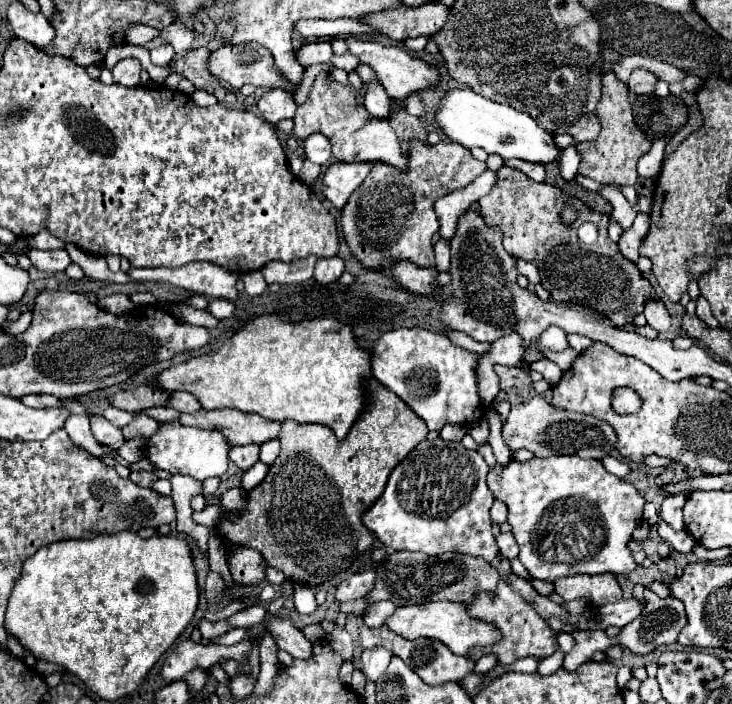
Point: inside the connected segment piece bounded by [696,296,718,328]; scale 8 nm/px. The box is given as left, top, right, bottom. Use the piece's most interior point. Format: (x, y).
(703, 312)

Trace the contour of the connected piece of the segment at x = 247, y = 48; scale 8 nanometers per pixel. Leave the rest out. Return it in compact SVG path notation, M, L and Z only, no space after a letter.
M246 42L246 44L236 44L236 46L220 46L218 50L210 52L208 56L208 72L224 82L228 82L234 90L240 90L244 84L252 84L252 86L258 86L258 88L286 88L286 90L294 90L284 78L282 74L276 70L274 66L274 60L272 60L272 54L256 44L256 42Z

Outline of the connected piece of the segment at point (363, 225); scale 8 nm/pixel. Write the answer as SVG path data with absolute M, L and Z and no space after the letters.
M420 140L408 142L408 168L398 170L390 164L374 164L368 178L360 184L360 188L350 196L348 204L342 210L342 232L352 254L366 266L376 268L386 266L390 260L412 260L418 266L436 266L434 264L434 250L432 250L432 236L438 232L438 218L434 212L434 202L440 196L446 196L454 190L466 188L472 180L476 180L482 172L486 172L486 164L472 158L470 150L454 144L450 140L442 140L436 146L428 146Z

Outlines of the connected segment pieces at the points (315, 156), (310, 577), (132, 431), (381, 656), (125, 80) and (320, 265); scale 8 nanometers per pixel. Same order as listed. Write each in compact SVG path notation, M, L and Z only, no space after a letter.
M312 134L304 140L304 152L306 158L316 164L326 164L332 158L332 146L320 134Z
M374 378L368 382L368 388L372 388L370 404L344 440L336 440L334 432L320 424L282 422L282 450L270 466L268 476L260 486L248 492L246 510L242 514L224 514L216 528L224 544L228 542L258 550L266 558L268 566L284 572L286 580L306 586L320 586L332 580L372 550L376 536L364 528L362 516L372 502L376 502L376 496L384 492L388 472L392 472L392 468L396 468L396 464L400 464L400 460L404 460L404 456L426 438L428 428L404 402L400 402L396 394L388 392Z
M136 414L132 418L132 422L122 428L122 434L124 434L124 438L148 438L156 430L156 426L158 426L158 422L152 420L150 416Z
M372 648L372 650L364 650L360 656L362 662L362 674L366 680L378 680L378 676L386 670L386 666L390 664L392 654L384 648Z
M124 58L112 68L114 82L128 86L128 88L138 86L140 84L140 70L142 70L142 66L140 66L138 58Z
M338 256L322 258L316 262L314 278L318 284L334 284L344 274L344 262Z

